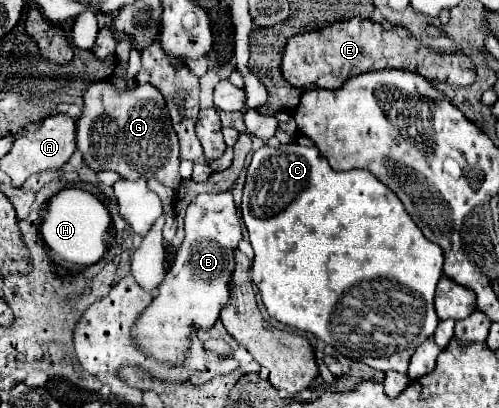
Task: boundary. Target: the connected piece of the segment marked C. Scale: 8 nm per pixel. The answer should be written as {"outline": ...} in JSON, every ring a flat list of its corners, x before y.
{"outline":[[283,144,279,148,271,148,271,146,263,146,259,148,253,158,251,164,247,168,247,182,245,182,245,190,243,190,243,204,241,204,241,214,243,214,243,222,249,230,249,240,255,252,253,258,253,266,251,266,251,280,257,284,263,304,269,312,271,318,275,318,277,322,283,322,287,326,293,326,297,330,305,330,315,334,319,340,323,340,325,344,333,346,337,352,341,352,343,356,351,358,351,360,359,360,365,362,367,366,387,372,387,370,397,370,397,372,407,372,407,364,411,354,415,352,415,348,425,342,429,336,433,336,439,318,435,314,435,304,433,304,433,296,435,296,435,286,441,278,441,266,443,266,443,250,429,242,417,228,417,224,411,220,411,216,407,216,403,204,399,202,399,198,389,192,389,188,385,188,373,174,369,174,367,170,349,170,349,172,335,172,327,160,319,154,319,150,315,146,299,146,299,144]]}

